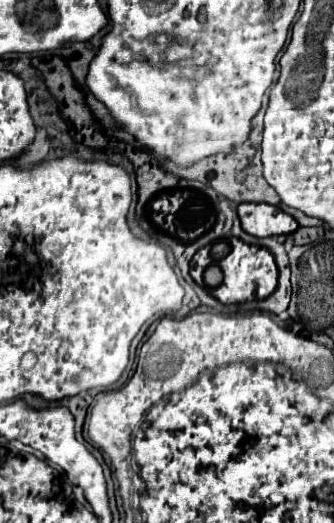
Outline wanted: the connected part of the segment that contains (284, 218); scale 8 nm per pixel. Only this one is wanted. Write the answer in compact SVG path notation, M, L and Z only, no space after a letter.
M239 203L237 213L241 227L253 237L287 235L299 227L291 215L285 215L281 209L269 203Z

